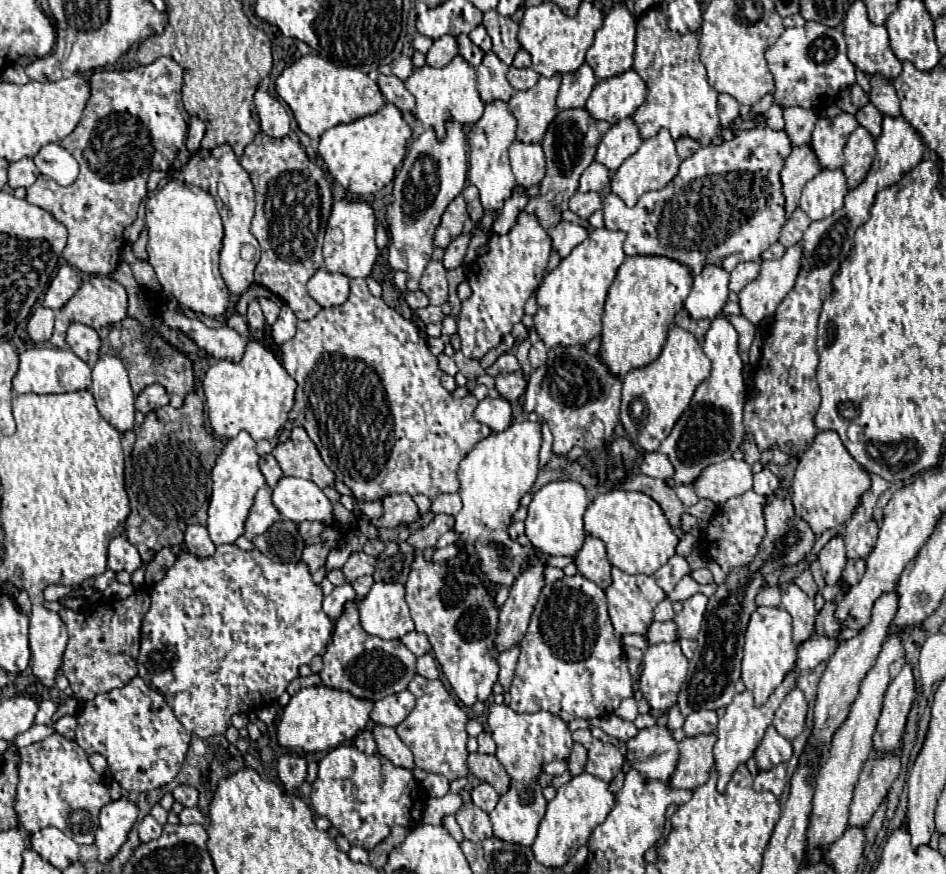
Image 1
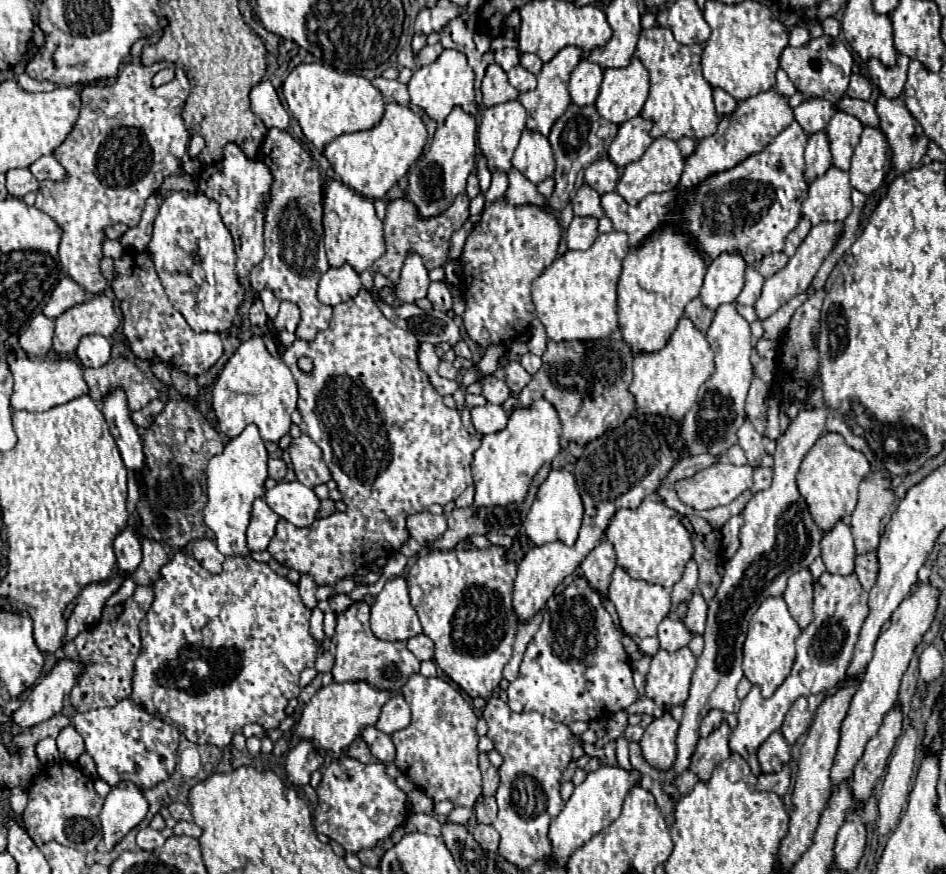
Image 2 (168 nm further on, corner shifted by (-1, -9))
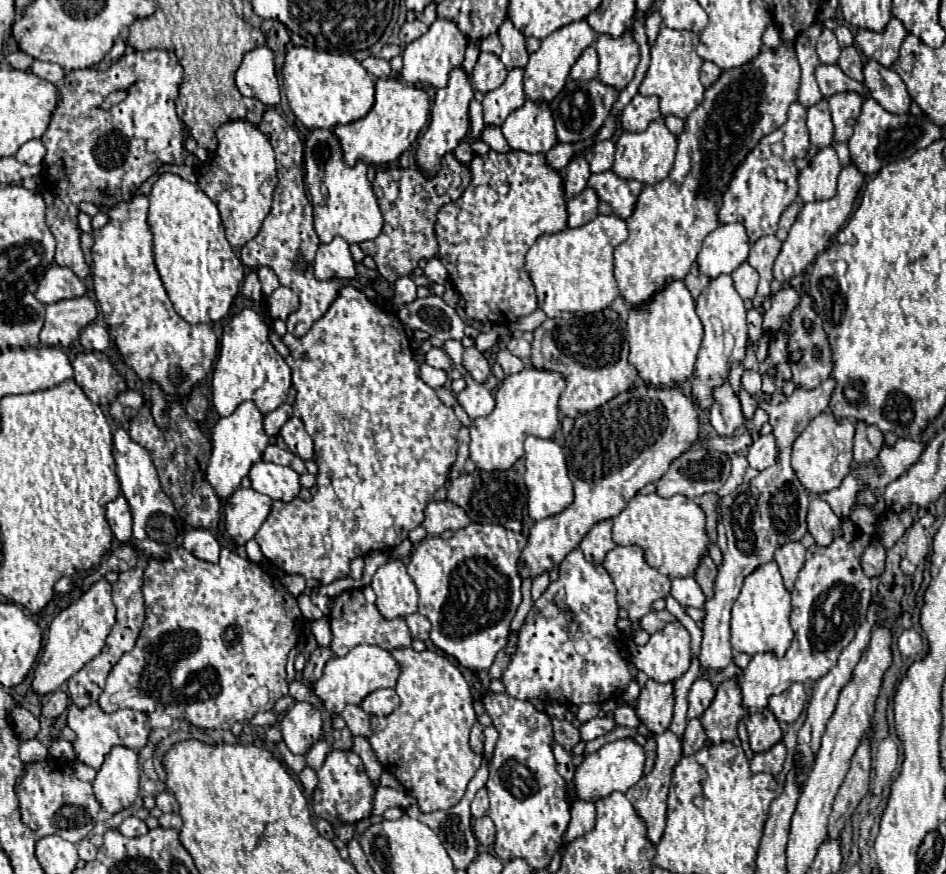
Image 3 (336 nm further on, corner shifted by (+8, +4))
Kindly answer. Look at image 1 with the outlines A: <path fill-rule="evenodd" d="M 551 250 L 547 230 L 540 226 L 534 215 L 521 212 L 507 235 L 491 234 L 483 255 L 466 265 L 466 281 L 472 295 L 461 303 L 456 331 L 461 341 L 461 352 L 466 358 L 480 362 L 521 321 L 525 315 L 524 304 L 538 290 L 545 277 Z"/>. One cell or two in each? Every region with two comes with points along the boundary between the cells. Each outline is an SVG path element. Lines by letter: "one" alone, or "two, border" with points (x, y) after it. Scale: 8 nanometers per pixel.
A: one

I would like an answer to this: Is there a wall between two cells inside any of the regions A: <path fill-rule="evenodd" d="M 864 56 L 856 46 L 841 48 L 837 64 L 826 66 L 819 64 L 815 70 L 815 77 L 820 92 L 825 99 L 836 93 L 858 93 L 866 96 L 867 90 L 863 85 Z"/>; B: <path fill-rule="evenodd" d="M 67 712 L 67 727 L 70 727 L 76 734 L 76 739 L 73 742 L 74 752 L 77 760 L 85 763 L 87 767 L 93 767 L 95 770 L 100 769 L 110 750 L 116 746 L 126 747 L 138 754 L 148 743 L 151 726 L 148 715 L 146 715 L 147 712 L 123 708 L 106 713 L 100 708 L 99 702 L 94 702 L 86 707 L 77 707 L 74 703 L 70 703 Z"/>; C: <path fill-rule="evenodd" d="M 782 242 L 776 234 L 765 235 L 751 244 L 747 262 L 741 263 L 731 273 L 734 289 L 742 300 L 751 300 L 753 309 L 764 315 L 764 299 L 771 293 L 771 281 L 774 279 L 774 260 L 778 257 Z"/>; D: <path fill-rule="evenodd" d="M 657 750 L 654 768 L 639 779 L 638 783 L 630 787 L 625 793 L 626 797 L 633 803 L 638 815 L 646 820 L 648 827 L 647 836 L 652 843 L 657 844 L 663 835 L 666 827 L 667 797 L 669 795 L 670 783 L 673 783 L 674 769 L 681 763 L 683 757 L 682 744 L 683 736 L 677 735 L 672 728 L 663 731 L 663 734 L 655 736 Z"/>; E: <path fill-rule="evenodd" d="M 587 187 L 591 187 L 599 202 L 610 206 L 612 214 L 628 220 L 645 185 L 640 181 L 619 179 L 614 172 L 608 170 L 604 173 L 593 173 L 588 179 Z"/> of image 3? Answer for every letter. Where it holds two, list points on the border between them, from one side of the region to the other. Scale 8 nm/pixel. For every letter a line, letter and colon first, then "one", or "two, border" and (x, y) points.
A: two, border (837, 63), (837, 66), (847, 76), (862, 82)
B: one
C: two, border (747, 261), (758, 275), (757, 287), (752, 299)
D: one
E: one

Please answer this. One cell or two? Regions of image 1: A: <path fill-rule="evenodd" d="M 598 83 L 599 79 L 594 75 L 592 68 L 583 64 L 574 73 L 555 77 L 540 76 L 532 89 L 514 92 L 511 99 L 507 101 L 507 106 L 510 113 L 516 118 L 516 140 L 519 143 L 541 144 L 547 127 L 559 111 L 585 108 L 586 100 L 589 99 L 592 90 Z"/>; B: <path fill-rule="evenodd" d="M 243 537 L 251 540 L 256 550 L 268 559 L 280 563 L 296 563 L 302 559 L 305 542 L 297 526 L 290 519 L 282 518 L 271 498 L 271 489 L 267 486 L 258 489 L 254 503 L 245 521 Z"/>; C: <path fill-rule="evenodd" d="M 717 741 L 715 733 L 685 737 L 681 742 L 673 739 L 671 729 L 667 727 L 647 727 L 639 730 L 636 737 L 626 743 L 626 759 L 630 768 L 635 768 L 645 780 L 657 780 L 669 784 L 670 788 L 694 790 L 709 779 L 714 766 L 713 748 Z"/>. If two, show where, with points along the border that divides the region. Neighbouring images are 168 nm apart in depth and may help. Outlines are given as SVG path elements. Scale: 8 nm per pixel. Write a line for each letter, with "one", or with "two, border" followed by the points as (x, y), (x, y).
A: two, border (561, 76), (555, 97), (556, 106), (559, 110)
B: two, border (281, 517), (261, 534), (257, 534), (250, 539)
C: two, border (679, 742), (677, 744), (677, 762), (675, 769), (669, 776), (669, 783)

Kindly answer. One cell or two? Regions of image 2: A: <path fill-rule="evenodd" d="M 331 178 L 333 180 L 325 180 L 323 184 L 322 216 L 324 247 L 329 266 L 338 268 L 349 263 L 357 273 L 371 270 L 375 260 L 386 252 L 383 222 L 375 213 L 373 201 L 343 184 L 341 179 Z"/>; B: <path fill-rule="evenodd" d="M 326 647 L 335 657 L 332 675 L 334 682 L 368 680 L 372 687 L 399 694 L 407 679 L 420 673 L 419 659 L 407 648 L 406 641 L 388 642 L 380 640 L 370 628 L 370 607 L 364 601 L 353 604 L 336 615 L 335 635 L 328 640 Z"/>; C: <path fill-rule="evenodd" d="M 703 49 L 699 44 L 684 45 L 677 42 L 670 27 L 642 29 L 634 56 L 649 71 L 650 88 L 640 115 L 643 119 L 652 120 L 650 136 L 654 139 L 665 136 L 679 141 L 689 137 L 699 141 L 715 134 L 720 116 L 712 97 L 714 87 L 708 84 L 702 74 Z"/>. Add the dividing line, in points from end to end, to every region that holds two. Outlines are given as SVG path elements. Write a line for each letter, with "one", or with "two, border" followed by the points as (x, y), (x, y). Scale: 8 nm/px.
A: one
B: one
C: one

